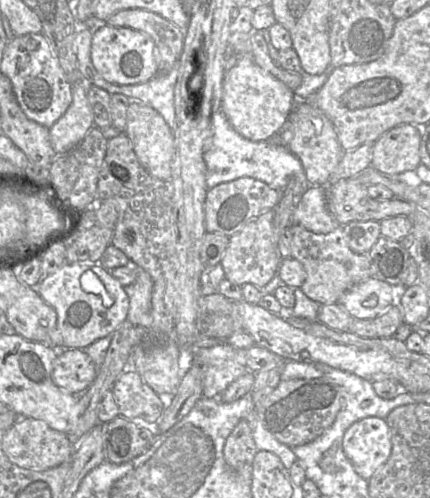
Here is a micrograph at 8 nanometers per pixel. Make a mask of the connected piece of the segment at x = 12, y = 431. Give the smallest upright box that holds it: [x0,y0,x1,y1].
[2,418,75,471]

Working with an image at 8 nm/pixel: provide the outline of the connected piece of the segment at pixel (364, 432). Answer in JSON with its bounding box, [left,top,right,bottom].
[342,416,392,479]

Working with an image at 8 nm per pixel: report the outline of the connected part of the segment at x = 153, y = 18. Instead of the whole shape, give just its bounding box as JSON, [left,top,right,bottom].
[106,9,184,73]

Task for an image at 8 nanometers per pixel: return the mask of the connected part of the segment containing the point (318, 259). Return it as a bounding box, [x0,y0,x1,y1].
[290,221,372,305]

